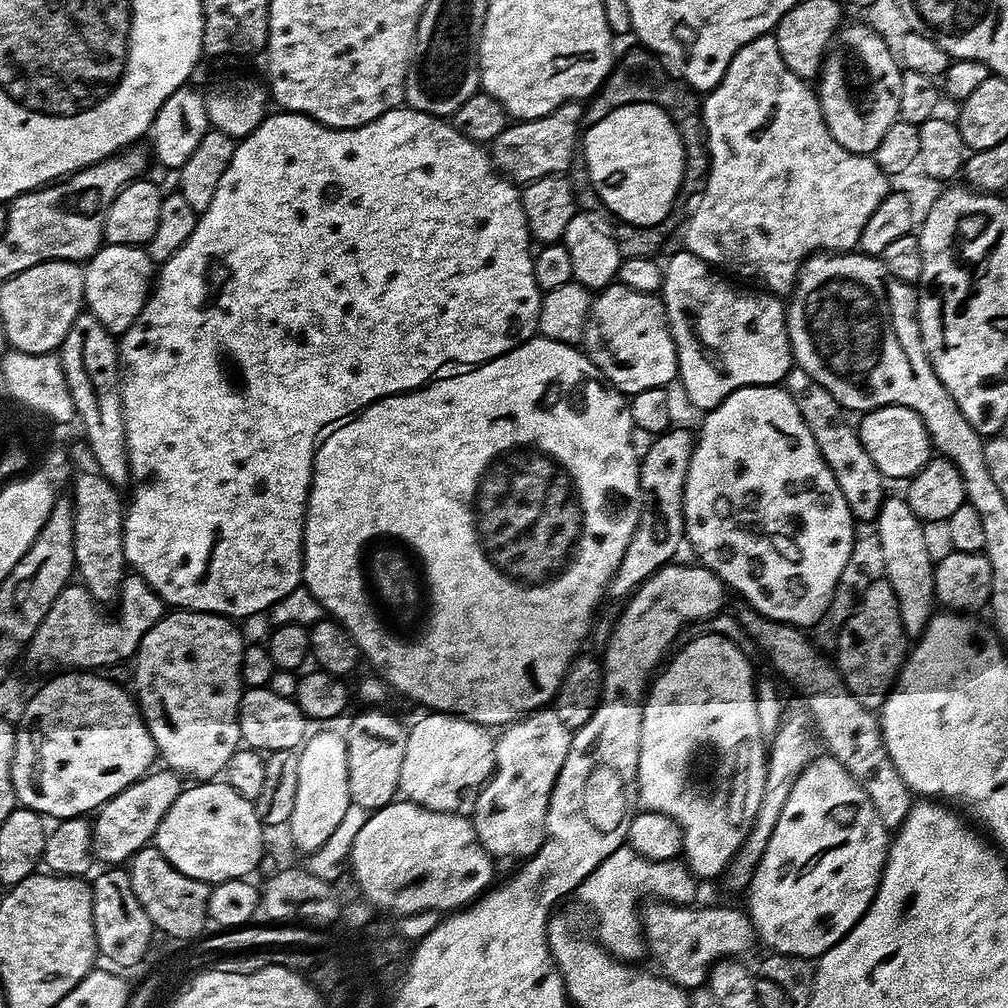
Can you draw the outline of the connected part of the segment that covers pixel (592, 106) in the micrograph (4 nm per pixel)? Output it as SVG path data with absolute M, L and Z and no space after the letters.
M637 48L626 53L621 62L613 67L611 74L601 85L599 91L589 99L581 123L588 127L600 122L602 118L619 106L632 104L658 105L674 122L684 147L684 172L674 206L686 205L704 187L708 178L708 137L704 131L704 114L697 93L683 82L677 82L661 65L659 59L647 49Z

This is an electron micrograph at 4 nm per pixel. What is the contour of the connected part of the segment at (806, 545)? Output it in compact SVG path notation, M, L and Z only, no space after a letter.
M763 384L734 390L734 394L725 398L717 408L707 409L703 416L704 425L696 436L696 448L692 451L684 487L684 534L687 543L692 543L692 548L700 559L697 561L723 580L731 591L733 588L744 599L743 603L747 607L753 608L768 620L777 620L779 624L791 624L794 628L808 630L811 624L818 623L827 614L828 607L832 604L832 595L852 560L857 525L852 519L850 506L846 506L846 498L842 498L842 490L838 490L838 482L834 482L834 474L830 474L830 466L826 466L818 450L818 442L814 442L810 426L802 422L802 414L798 414L798 406L794 406L794 398L790 398L787 388Z

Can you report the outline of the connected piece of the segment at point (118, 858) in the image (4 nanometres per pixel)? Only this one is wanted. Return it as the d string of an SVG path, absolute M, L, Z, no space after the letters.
M149 771L148 775L123 788L95 813L91 821L92 855L95 859L107 866L120 866L131 860L138 849L147 848L153 843L166 810L174 806L174 798L178 798L182 791L182 777L177 772L156 771Z

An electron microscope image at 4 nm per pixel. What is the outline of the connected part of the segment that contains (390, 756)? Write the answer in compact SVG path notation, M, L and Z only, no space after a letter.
M368 706L348 724L348 732L343 733L346 742L346 764L350 766L350 792L347 799L351 803L369 810L375 810L393 803L397 799L402 778L402 757L406 755L408 728L400 720L395 720L380 706Z

